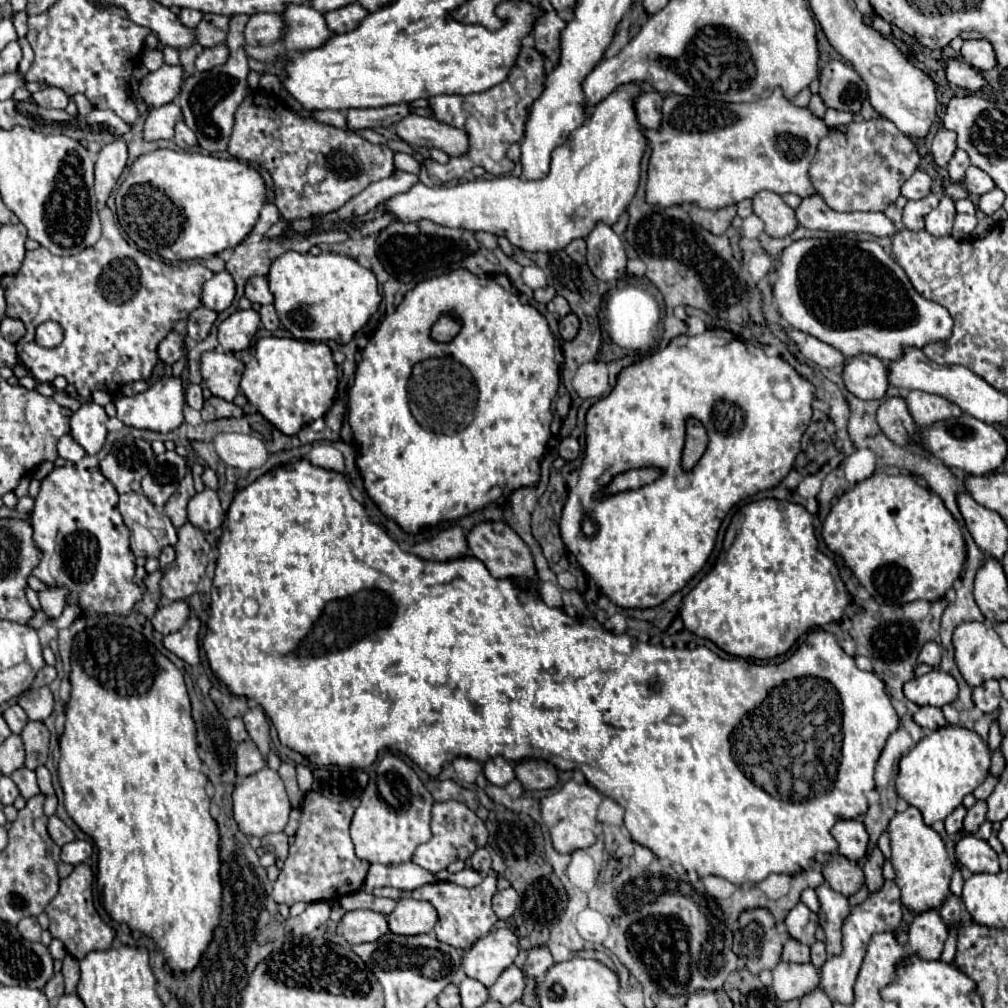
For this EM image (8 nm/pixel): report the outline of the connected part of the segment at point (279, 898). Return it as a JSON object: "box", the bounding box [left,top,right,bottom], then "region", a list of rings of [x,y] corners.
{"box":[273,791,369,907],"region":[[[313,791],[305,793],[301,803],[303,817],[295,833],[295,843],[289,847],[289,857],[273,885],[273,899],[279,905],[291,907],[297,901],[333,901],[363,887],[369,863],[355,855],[349,837],[349,823],[357,805],[359,799],[337,803]]]}

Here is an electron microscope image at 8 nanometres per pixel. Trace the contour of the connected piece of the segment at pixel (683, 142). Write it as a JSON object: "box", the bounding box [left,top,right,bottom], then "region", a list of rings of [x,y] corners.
{"box":[645,87,829,209],"region":[[[777,87],[767,99],[755,103],[723,103],[703,97],[665,95],[663,125],[659,131],[645,131],[651,147],[647,173],[647,201],[669,207],[679,203],[697,203],[703,209],[721,209],[725,205],[753,199],[759,191],[795,193],[799,197],[817,195],[809,179],[809,165],[817,153],[817,143],[829,133],[825,121],[807,107],[793,105]]]}

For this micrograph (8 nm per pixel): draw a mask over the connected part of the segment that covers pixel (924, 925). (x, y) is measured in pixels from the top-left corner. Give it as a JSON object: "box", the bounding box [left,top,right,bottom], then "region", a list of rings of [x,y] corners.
{"box":[907,909,947,959],"region":[[[927,909],[915,915],[909,925],[909,943],[907,949],[925,959],[939,959],[943,943],[947,939],[947,925],[943,923],[937,909]]]}

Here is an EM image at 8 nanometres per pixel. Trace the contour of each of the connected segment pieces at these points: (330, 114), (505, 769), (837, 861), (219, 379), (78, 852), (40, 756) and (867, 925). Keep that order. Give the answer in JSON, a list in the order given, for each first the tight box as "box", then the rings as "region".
[{"box":[313,111,349,129],"region":[[[317,111],[313,115],[317,121],[323,121],[327,125],[333,125],[333,127],[339,127],[339,129],[349,129],[347,127],[347,117],[345,117],[345,111]]]},{"box":[483,757,515,787],"region":[[[495,757],[495,759],[489,759],[485,765],[483,765],[483,771],[485,771],[485,777],[497,785],[497,787],[505,787],[509,781],[515,779],[515,773],[513,773],[513,765],[503,759],[503,757]]]},{"box":[823,855,863,897],"region":[[[835,855],[827,863],[823,863],[823,877],[835,891],[843,893],[845,897],[857,893],[863,885],[861,865],[845,859],[843,855]]]},{"box":[201,351,245,401],"region":[[[207,351],[201,357],[201,375],[215,397],[233,401],[239,393],[239,381],[245,365],[233,355],[221,351]]]},{"box":[61,841,93,865],"region":[[[71,841],[67,845],[61,847],[61,861],[63,863],[71,863],[71,865],[79,865],[83,861],[87,861],[87,857],[91,857],[93,847],[87,841]]]},{"box":[19,721,49,769],"region":[[[31,721],[19,733],[25,745],[25,767],[35,769],[47,761],[49,731],[41,721]]]},{"box":[821,881,903,1005],"region":[[[885,881],[879,891],[871,893],[863,903],[851,907],[843,923],[843,949],[839,955],[829,957],[825,965],[821,967],[821,987],[831,997],[831,1001],[841,1001],[845,1005],[853,1003],[853,983],[857,979],[871,935],[881,933],[881,931],[893,933],[901,925],[901,917],[903,917],[903,911],[901,911],[899,887],[895,885],[895,881]]]}]

